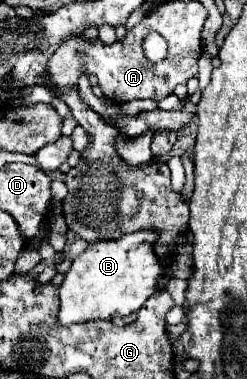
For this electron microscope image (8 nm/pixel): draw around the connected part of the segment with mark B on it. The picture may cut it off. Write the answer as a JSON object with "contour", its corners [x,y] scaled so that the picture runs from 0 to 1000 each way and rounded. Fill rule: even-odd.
{"contour":[[[567,607],[502,617],[478,633],[413,633],[364,644],[283,702],[243,755],[243,823],[251,860],[348,844],[453,844],[559,823],[583,797],[672,760],[680,728],[623,665],[640,617],[623,607]]]}

